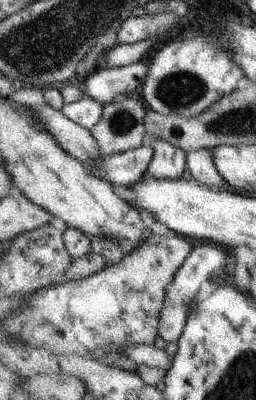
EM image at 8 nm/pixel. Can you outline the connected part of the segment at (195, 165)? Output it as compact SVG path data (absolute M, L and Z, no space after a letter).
M214 148L190 152L188 157L189 169L192 171L193 179L215 189L222 188L222 185L226 183L225 175L222 175L218 169Z

